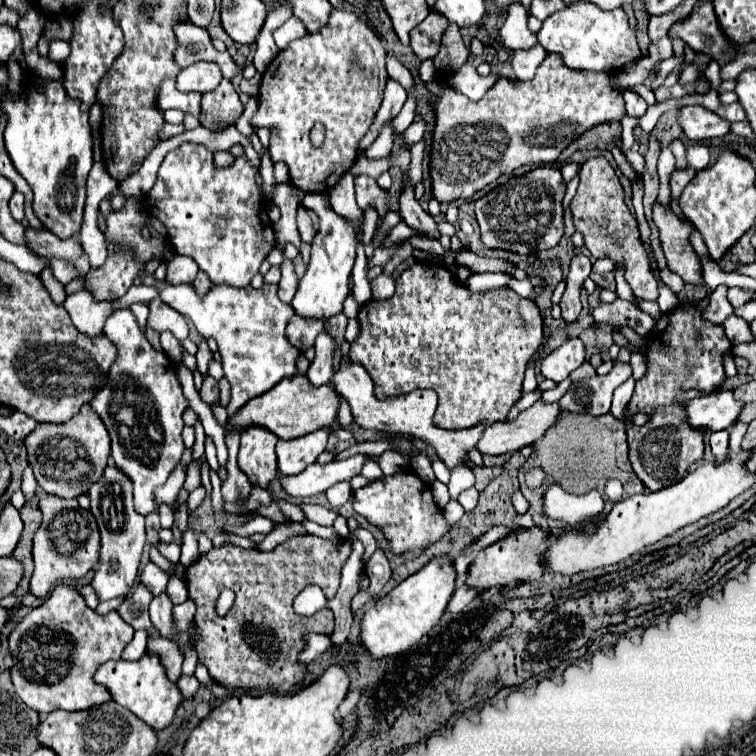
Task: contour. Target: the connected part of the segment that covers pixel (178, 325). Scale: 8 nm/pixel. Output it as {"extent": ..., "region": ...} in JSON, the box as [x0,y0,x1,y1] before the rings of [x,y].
{"extent":[147,298,187,340],"region":[[[155,298],[149,302],[149,318],[147,318],[147,326],[151,326],[157,332],[171,332],[177,340],[185,340],[187,338],[187,324],[185,324],[185,316],[181,316],[179,312],[175,312],[173,308],[169,308],[163,300]]]}

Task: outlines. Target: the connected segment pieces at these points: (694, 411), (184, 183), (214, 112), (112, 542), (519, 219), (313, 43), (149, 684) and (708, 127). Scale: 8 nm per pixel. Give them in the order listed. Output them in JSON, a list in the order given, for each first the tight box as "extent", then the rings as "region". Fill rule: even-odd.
[{"extent":[687,390,743,430],"region":[[[717,390],[687,402],[687,420],[695,428],[725,430],[739,420],[741,410],[743,402],[733,396],[733,390]]]},{"extent":[143,142,275,286],"region":[[[183,142],[179,148],[167,152],[159,168],[157,182],[145,196],[143,204],[151,216],[157,216],[167,226],[167,242],[173,246],[173,250],[177,254],[191,256],[199,264],[199,268],[207,272],[213,284],[247,286],[259,272],[265,256],[275,246],[273,232],[265,232],[271,226],[269,216],[259,216],[263,210],[263,198],[255,184],[255,168],[245,156],[239,156],[228,168],[217,170],[213,166],[213,154],[205,146]]]},{"extent":[201,78,243,130],"region":[[[223,78],[215,90],[203,94],[201,108],[205,114],[201,124],[211,130],[221,124],[225,124],[225,126],[235,124],[235,120],[243,112],[243,104],[235,92],[235,86],[227,78]]]},{"extent":[89,464,145,600],"region":[[[109,464],[101,480],[97,484],[91,484],[89,498],[91,512],[101,530],[101,564],[95,570],[91,586],[99,594],[99,600],[129,594],[129,590],[137,582],[137,570],[145,546],[145,518],[133,508],[133,482],[115,464]]]},{"extent":[475,166,565,256],"region":[[[555,166],[535,168],[523,176],[517,176],[517,180],[509,180],[505,186],[487,192],[483,198],[475,202],[475,218],[481,228],[481,242],[487,248],[501,248],[525,256],[553,248],[563,236],[563,206],[561,206],[563,196],[565,196],[565,184],[559,168]]]},{"extent":[251,10,385,192],"region":[[[337,10],[331,14],[329,24],[321,32],[293,40],[293,44],[281,50],[277,58],[269,64],[261,82],[259,110],[251,118],[251,124],[255,128],[275,128],[269,142],[269,154],[273,162],[285,162],[289,166],[293,186],[305,192],[329,192],[341,180],[341,176],[355,164],[357,146],[361,138],[369,132],[375,114],[381,106],[385,82],[385,48],[381,46],[381,40],[353,12]],[[315,122],[321,122],[325,126],[325,142],[321,148],[313,148],[309,142],[309,130]]]},{"extent":[95,652,183,730],"region":[[[145,652],[139,660],[127,662],[127,660],[117,660],[117,662],[105,662],[95,674],[95,680],[99,684],[105,684],[109,692],[113,694],[113,700],[119,702],[121,706],[129,708],[135,712],[141,720],[145,720],[153,730],[163,730],[167,728],[173,718],[177,706],[183,702],[183,694],[177,688],[175,682],[171,682],[165,676],[165,666],[161,662],[159,654]]]},{"extent":[677,106,729,140],"region":[[[681,106],[677,122],[689,140],[709,140],[729,132],[729,122],[703,106]]]}]

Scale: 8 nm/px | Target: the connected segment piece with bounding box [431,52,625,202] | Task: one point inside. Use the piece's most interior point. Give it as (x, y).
(516, 123)

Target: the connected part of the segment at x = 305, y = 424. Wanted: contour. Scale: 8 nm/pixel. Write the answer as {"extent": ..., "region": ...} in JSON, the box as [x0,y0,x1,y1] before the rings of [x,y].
{"extent":[233,374,341,440],"region":[[[295,374],[289,376],[287,380],[281,380],[281,384],[265,392],[265,396],[257,396],[257,400],[249,400],[249,404],[245,404],[245,408],[241,408],[237,416],[233,416],[233,424],[237,424],[237,428],[241,430],[245,430],[249,424],[263,424],[281,440],[299,438],[303,434],[311,434],[313,430],[335,426],[339,414],[339,402],[341,396],[335,394],[335,388],[331,384],[323,384],[317,388],[307,380],[307,376]]]}

